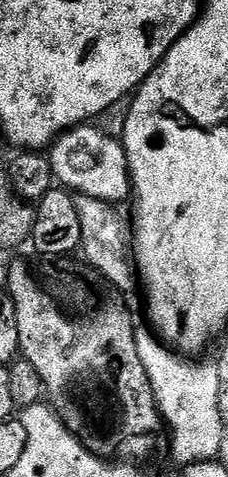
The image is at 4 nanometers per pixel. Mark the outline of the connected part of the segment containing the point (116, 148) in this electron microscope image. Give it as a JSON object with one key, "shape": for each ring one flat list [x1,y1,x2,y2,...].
{"shape":[[84,124,71,130,64,130,50,147,49,159,54,181,76,195,84,194,112,204,120,204,119,202,125,201,126,198,128,201,132,197,131,173,127,171,127,153,123,150,122,141,110,138,104,130,99,129,98,125]]}

